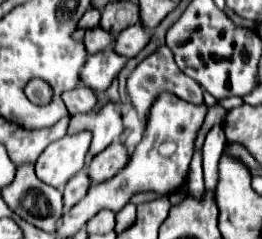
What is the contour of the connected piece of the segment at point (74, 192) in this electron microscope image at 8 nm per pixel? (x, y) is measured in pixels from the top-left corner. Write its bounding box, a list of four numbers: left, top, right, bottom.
[64,169,90,209]

